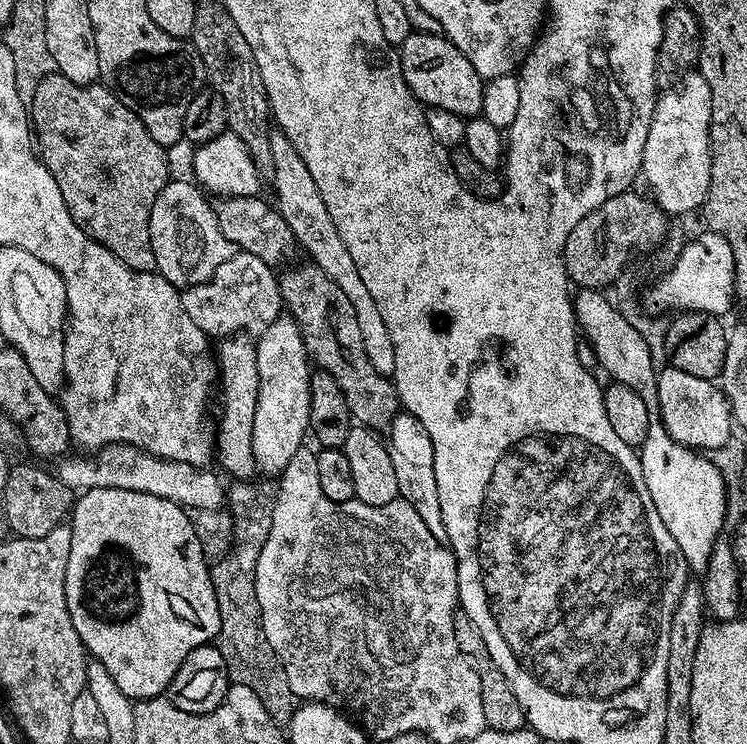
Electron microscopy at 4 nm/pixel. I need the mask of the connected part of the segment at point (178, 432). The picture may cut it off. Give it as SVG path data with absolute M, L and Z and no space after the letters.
M150 272L148 278L152 284L156 284L156 298L152 300L154 304L154 314L156 316L66 316L66 331L64 333L64 379L66 381L58 399L60 407L66 414L68 423L68 435L71 443L76 444L80 450L99 450L107 448L109 444L133 444L135 448L140 448L144 452L152 452L156 456L161 456L164 460L177 460L186 462L195 468L204 468L207 460L214 456L214 424L208 421L208 399L213 399L214 385L218 380L218 365L214 355L213 345L210 338L197 324L190 319L190 314L180 312L182 298L181 289L175 284L171 284L160 275L159 272Z

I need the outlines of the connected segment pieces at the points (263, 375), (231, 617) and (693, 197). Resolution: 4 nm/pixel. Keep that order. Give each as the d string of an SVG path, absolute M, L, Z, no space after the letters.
M282 314L255 341L258 358L258 410L254 410L254 438L252 449L261 473L272 478L286 470L294 450L304 443L304 432L309 431L310 418L310 357L302 330L296 321Z
M237 479L231 483L226 488L226 504L232 513L232 535L236 541L232 549L219 557L210 568L220 611L218 647L222 658L226 658L229 681L250 686L250 690L258 694L262 706L266 706L266 714L270 714L272 721L288 726L292 722L292 713L298 707L298 697L290 690L290 678L286 678L286 670L280 665L280 659L274 650L270 650L270 642L266 642L258 594L254 590L256 563L268 537L268 520L260 517L260 492L253 487L254 484Z
M699 70L687 72L671 88L659 93L642 153L642 180L648 183L651 199L669 217L675 218L695 208L697 211L708 196L712 165L708 128L711 124L710 86L706 86L706 78L702 78Z

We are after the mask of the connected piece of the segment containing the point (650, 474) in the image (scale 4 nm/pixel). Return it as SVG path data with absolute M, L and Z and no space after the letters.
M585 288L577 291L574 296L574 307L576 310L576 323L579 331L586 335L587 343L592 345L592 349L596 351L596 363L602 369L612 375L611 379L622 386L630 386L630 390L634 390L634 394L638 394L638 398L642 398L642 402L646 402L646 410L650 414L650 430L646 430L646 442L640 445L638 455L640 465L642 466L642 474L646 482L646 490L650 490L650 498L654 498L654 506L658 506L658 515L661 516L662 522L666 522L666 530L670 530L670 534L674 534L674 542L678 542L678 546L682 550L684 560L687 562L689 569L693 573L703 573L708 566L708 559L714 550L714 546L721 539L720 531L726 527L728 519L728 501L730 499L726 477L720 473L720 468L709 458L703 451L695 448L689 448L680 444L671 437L667 432L666 426L660 418L659 400L656 393L656 381L658 371L654 363L651 361L650 349L646 344L645 338L626 322L618 314L618 310L606 302L600 290L595 288Z

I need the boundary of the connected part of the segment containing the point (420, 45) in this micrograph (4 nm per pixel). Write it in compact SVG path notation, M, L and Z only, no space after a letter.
M413 30L406 42L399 45L398 51L402 74L421 105L428 108L440 107L463 118L480 115L486 82L478 70L470 66L470 58L466 58L458 46L451 44L447 36Z

